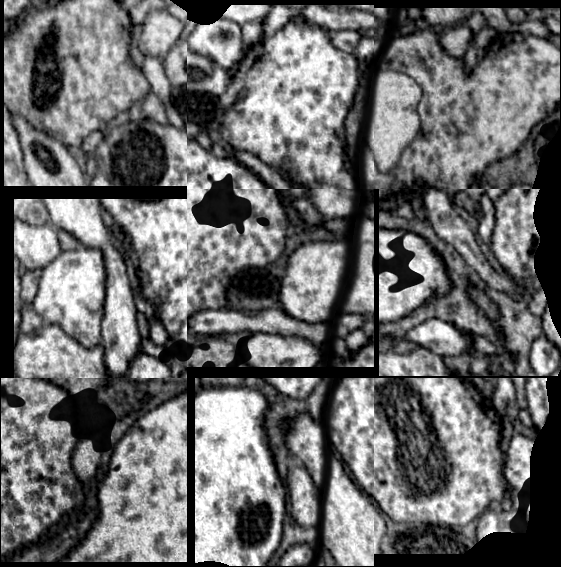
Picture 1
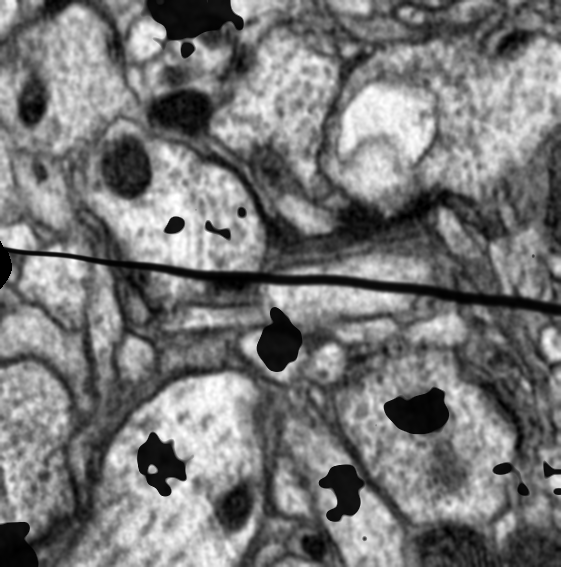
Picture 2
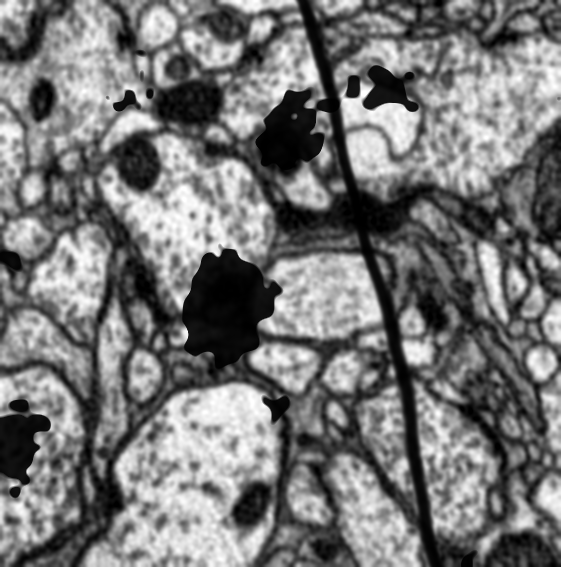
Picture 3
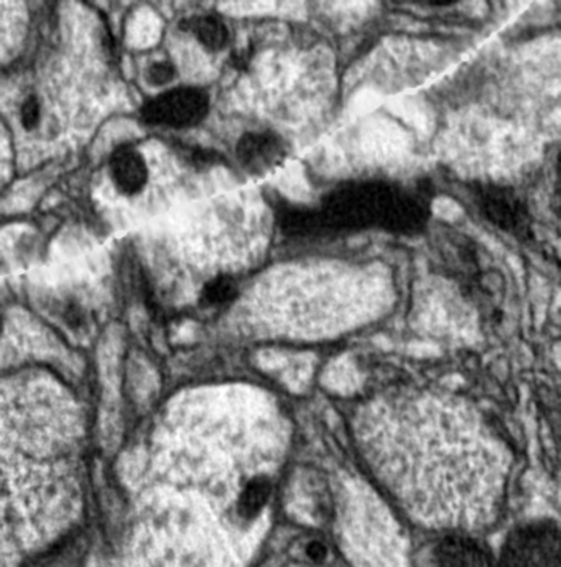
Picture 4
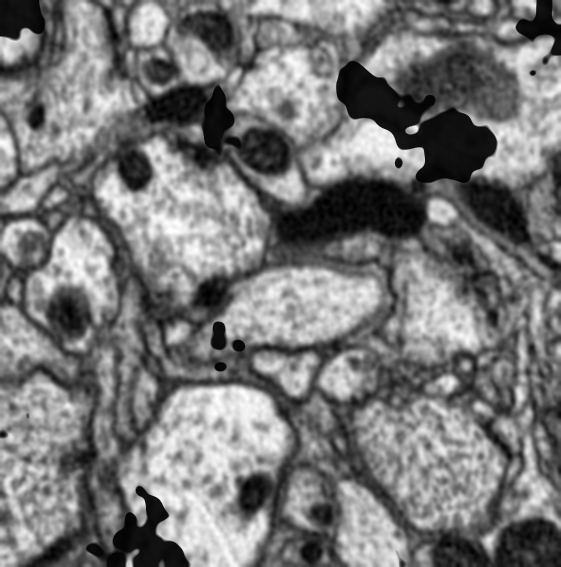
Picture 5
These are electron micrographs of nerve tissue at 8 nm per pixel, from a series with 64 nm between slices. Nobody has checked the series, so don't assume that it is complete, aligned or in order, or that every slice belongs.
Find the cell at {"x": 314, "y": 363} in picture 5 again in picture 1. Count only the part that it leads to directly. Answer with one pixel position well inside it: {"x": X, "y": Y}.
{"x": 287, "y": 359}

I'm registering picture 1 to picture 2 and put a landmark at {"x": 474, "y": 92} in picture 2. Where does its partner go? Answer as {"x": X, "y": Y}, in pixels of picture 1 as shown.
{"x": 461, "y": 90}

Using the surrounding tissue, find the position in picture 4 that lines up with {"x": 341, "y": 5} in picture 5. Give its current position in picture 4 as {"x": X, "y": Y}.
{"x": 336, "y": 7}

